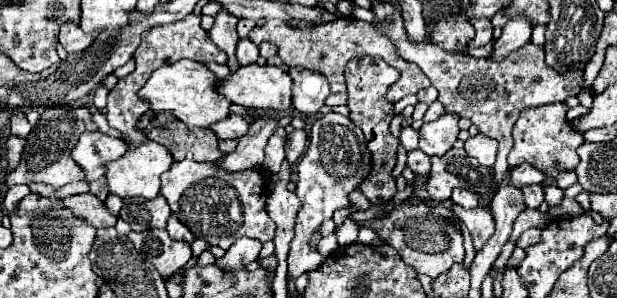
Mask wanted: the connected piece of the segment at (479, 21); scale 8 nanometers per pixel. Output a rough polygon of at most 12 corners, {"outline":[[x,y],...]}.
{"outline":[[474,18],[472,48],[492,40],[494,26],[488,18]]}

